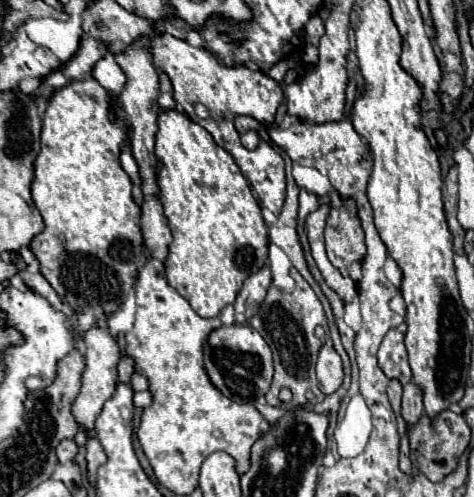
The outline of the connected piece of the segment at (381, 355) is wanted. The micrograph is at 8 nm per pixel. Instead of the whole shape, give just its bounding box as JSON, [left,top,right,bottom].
[378,329,412,385]

